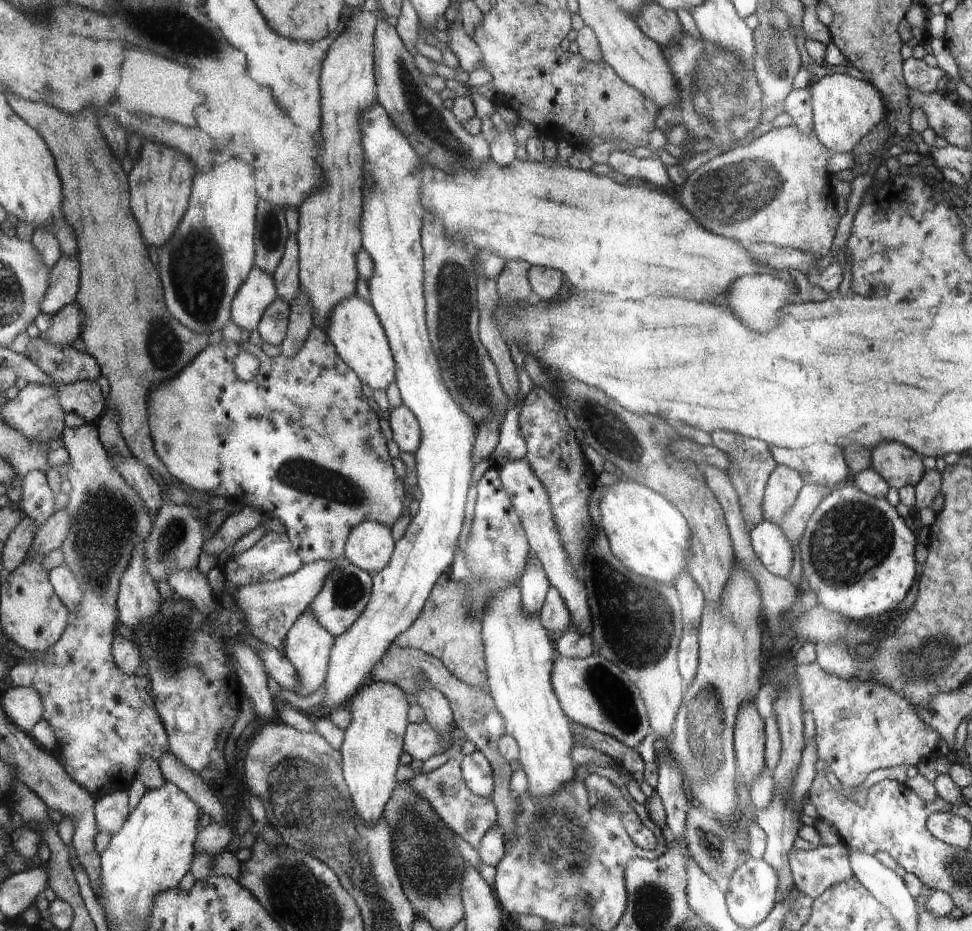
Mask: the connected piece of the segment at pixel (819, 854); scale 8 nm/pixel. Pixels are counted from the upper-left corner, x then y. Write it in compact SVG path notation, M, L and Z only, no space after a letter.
M842 842L820 844L809 851L793 847L790 867L794 886L802 894L815 899L831 886L852 878L849 853Z

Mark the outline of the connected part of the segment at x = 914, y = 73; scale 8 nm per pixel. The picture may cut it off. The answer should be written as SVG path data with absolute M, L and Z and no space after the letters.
M911 57L904 61L904 78L910 88L923 93L934 92L946 73L940 67L930 67L924 59Z

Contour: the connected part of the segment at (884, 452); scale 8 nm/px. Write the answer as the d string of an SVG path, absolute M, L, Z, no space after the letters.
M884 442L884 444L878 444L878 446L872 448L871 451L871 467L884 477L884 480L888 483L889 488L902 488L905 486L916 486L926 471L924 465L922 465L922 459L918 453L914 454L910 448L906 448L904 444L900 442Z

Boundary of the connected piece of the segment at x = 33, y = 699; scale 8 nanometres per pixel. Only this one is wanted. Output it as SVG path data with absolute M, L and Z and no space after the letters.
M13 686L4 695L2 704L10 718L28 734L44 719L45 702L42 693L33 686Z

